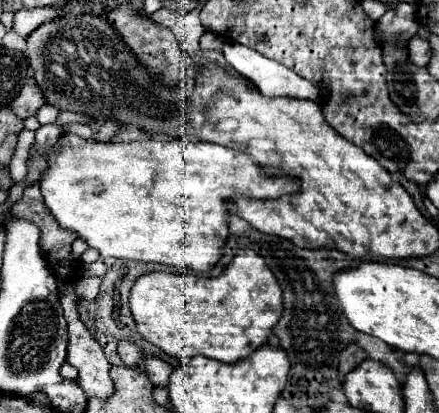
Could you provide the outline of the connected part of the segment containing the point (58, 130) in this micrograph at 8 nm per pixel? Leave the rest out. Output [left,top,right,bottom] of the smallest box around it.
[31,125,63,149]

